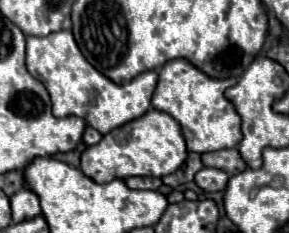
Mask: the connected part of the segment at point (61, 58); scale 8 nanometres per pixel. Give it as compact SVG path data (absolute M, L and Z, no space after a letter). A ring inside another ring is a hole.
M70 30L54 32L44 38L28 36L26 66L28 72L46 86L52 98L54 116L58 118L80 116L102 134L112 132L114 128L120 128L122 124L146 114L148 108L152 106L152 94L158 84L158 74L154 70L142 72L128 84L112 82L82 56Z

